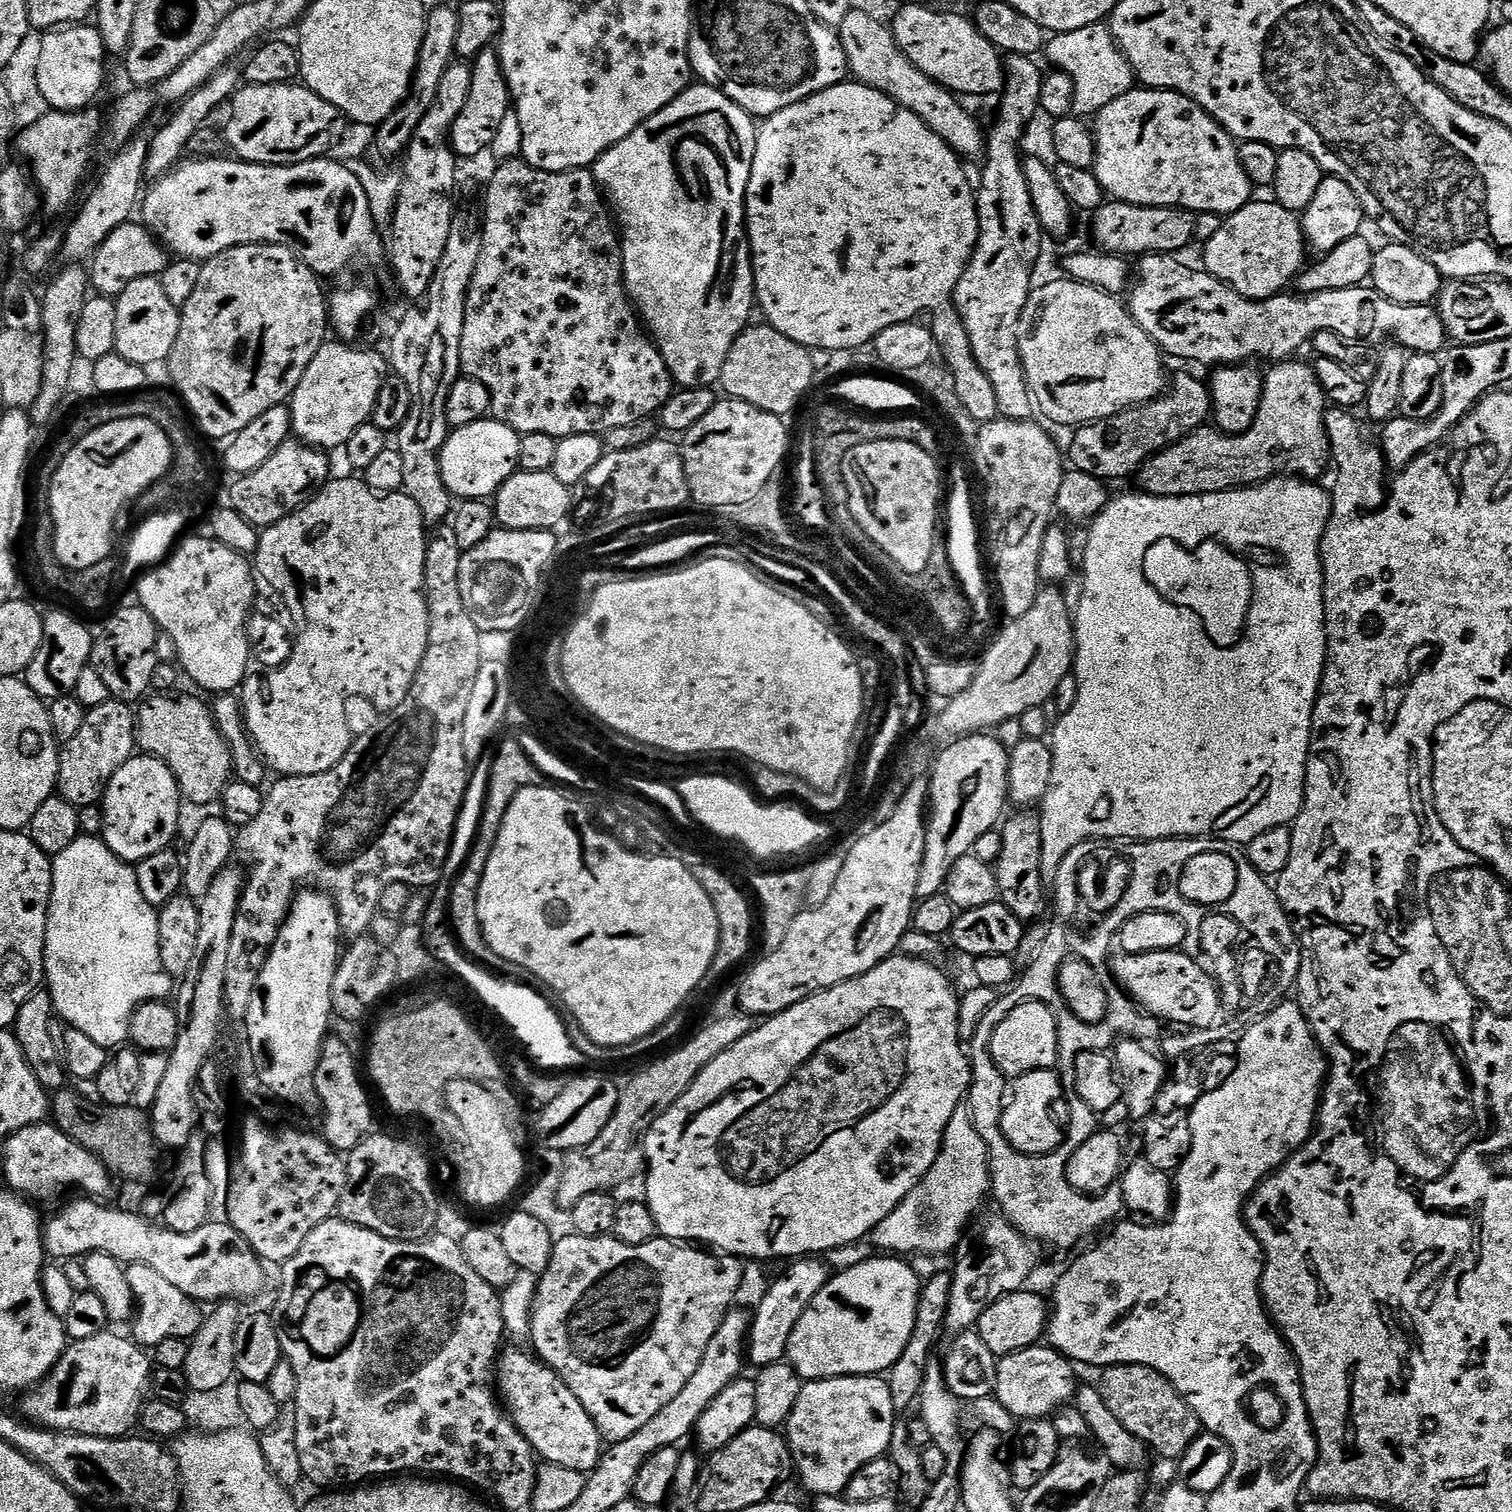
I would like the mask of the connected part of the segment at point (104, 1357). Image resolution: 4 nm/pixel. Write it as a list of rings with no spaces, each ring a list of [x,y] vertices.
[[[105,1330],[94,1334],[94,1338],[71,1341],[51,1372],[39,1384],[21,1395],[24,1397],[20,1400],[19,1415],[29,1424],[49,1428],[52,1432],[77,1432],[83,1436],[98,1438],[129,1435],[137,1427],[140,1411],[149,1399],[154,1364],[141,1345],[127,1335],[124,1336],[115,1336],[112,1330]]]

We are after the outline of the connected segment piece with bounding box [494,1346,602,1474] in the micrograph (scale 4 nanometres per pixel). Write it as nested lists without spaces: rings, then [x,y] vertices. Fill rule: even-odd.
[[[519,1347],[510,1348],[509,1352],[508,1349],[501,1351],[494,1365],[494,1384],[503,1407],[526,1442],[530,1442],[533,1453],[541,1461],[566,1466],[570,1470],[585,1474],[595,1470],[602,1455],[602,1441],[598,1426],[594,1426],[582,1402],[574,1398],[570,1386],[562,1382],[554,1369],[535,1355],[527,1356]]]

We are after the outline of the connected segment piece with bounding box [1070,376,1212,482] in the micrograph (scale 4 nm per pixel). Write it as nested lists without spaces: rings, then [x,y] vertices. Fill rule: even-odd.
[[[1192,376],[1178,377],[1169,392],[1162,393],[1157,400],[1151,400],[1094,424],[1077,427],[1076,437],[1072,440],[1071,467],[1105,482],[1120,480],[1131,472],[1132,475],[1139,473],[1140,467],[1152,456],[1201,427],[1209,419],[1212,407],[1209,385]]]

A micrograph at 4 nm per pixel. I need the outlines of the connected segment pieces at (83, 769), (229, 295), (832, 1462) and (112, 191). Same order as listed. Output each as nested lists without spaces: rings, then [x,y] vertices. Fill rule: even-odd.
[[[108,698],[105,704],[97,708],[87,709],[82,730],[74,734],[63,747],[60,748],[60,778],[58,781],[59,799],[73,804],[77,810],[99,805],[108,789],[110,778],[118,774],[118,770],[132,759],[137,751],[136,718],[137,713],[132,712],[123,700]]]
[[[243,244],[218,254],[212,260],[203,261],[201,277],[198,278],[198,284],[194,287],[194,294],[190,295],[190,300],[180,308],[178,338],[174,342],[174,350],[168,355],[166,369],[168,368],[177,390],[180,391],[178,396],[183,407],[187,409],[190,416],[196,419],[197,426],[210,439],[227,441],[237,436],[240,431],[250,425],[250,422],[254,422],[271,407],[278,407],[291,401],[292,391],[296,389],[298,382],[302,382],[302,374],[306,374],[306,366],[314,362],[314,354],[318,354],[318,350],[330,336],[330,304],[326,299],[326,292],[324,296],[323,290],[320,289],[320,284],[322,284],[321,277],[310,271],[286,244]]]
[[[839,1376],[829,1380],[810,1380],[801,1387],[798,1402],[788,1415],[782,1432],[786,1437],[786,1452],[790,1464],[796,1467],[804,1488],[816,1496],[839,1496],[847,1489],[850,1478],[862,1466],[881,1459],[889,1451],[898,1413],[891,1401],[887,1379],[874,1376]]]
[[[144,134],[129,139],[123,148],[105,168],[100,182],[91,192],[76,218],[70,226],[65,227],[61,255],[71,263],[80,264],[95,255],[102,242],[122,224],[129,223],[135,206],[139,205],[142,196],[142,182],[145,181],[144,168],[147,162],[151,139]]]

